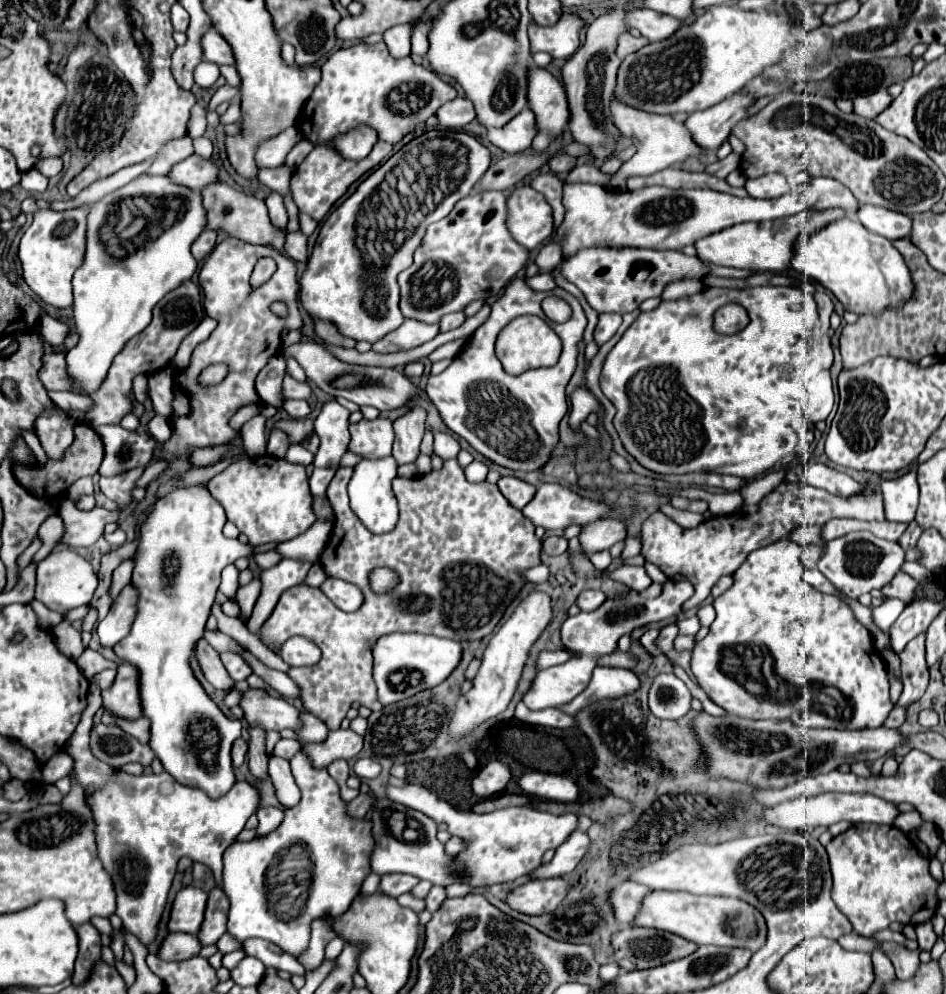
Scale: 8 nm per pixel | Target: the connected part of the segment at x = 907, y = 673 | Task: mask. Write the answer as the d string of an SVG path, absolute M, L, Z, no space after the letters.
M925 635L909 641L909 645L899 653L901 659L901 679L903 691L897 701L901 707L909 707L919 701L929 683L929 669L925 663Z

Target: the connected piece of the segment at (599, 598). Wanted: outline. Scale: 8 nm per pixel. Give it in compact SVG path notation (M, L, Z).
M587 589L587 591L583 591L583 593L579 595L577 605L581 607L581 611L595 611L595 609L599 609L599 607L603 605L603 601L605 601L605 599L607 599L607 597L605 597L605 593L603 593L603 591Z

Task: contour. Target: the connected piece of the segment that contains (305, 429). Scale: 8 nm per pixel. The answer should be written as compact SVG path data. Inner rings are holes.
M279 419L273 425L275 429L283 431L289 439L289 445L299 445L307 437L313 435L313 421L311 419Z

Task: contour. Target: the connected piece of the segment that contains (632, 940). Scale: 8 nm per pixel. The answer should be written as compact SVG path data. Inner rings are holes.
M627 927L611 937L611 947L613 947L613 961L623 969L623 971L635 971L635 969L651 969L659 967L665 963L671 963L675 959L681 959L685 955L691 955L697 945L689 943L687 939L681 939L677 935L669 935L667 931L653 931L653 929L643 929L643 927Z

